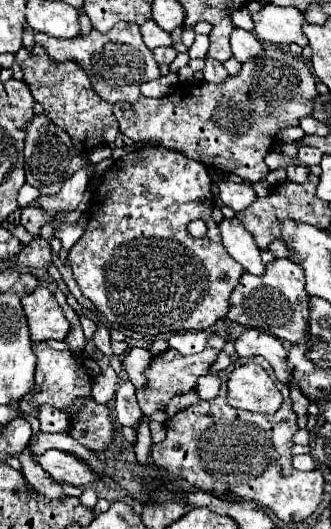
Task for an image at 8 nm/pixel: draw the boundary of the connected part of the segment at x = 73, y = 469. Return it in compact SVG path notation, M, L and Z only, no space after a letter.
M50 449L42 455L34 455L36 461L56 479L56 481L68 481L70 485L76 487L86 487L96 483L96 475L92 475L92 471L88 471L88 467L84 467L84 463L80 463L80 459L76 459L76 455L68 455L66 451L56 451Z

